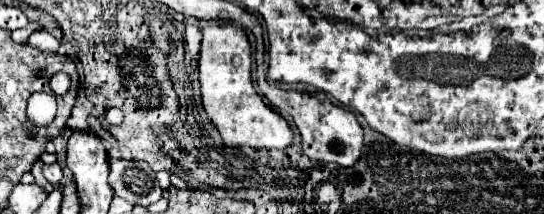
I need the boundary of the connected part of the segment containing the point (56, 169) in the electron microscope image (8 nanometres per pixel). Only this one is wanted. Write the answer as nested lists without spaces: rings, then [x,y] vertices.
[[[50,164],[50,166],[44,166],[44,176],[48,182],[52,182],[54,186],[58,186],[62,182],[62,168],[58,164]]]

